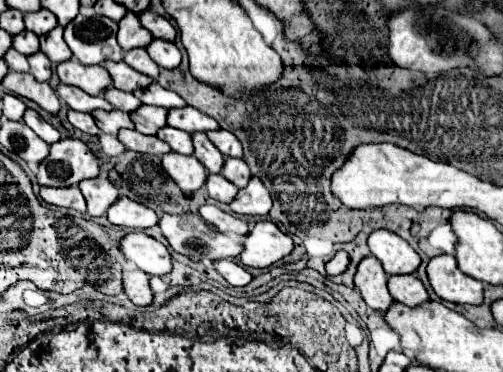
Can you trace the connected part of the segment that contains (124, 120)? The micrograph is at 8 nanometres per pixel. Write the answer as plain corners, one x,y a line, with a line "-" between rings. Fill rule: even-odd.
112,109
112,111
92,111
92,117
94,117
98,129
104,131
104,133
116,135
122,127
134,129
128,113
120,113
120,109

